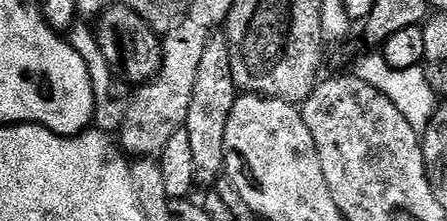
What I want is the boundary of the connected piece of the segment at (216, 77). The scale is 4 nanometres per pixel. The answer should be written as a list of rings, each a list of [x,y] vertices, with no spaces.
[[[216,33],[204,48],[190,110],[183,126],[190,136],[191,155],[194,156],[196,179],[200,186],[211,185],[224,174],[227,120],[238,96],[239,90],[231,73],[229,42],[224,34]]]

